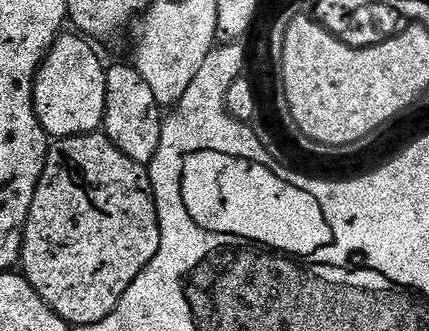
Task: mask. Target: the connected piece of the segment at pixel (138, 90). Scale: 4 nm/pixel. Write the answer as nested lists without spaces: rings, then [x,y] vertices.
[[[132,63],[109,64],[105,81],[107,82],[107,102],[105,103],[104,135],[127,158],[143,165],[149,165],[155,158],[155,150],[159,150],[159,138],[163,123],[163,109],[156,100],[147,82]]]

